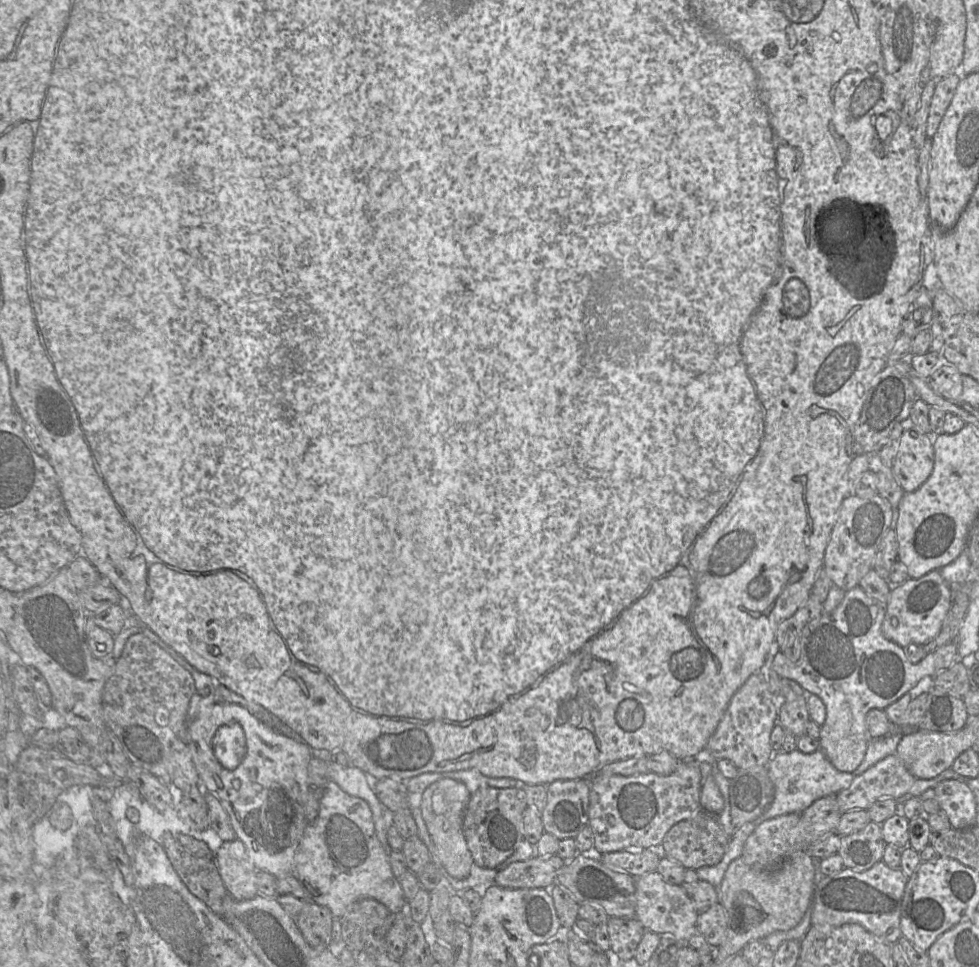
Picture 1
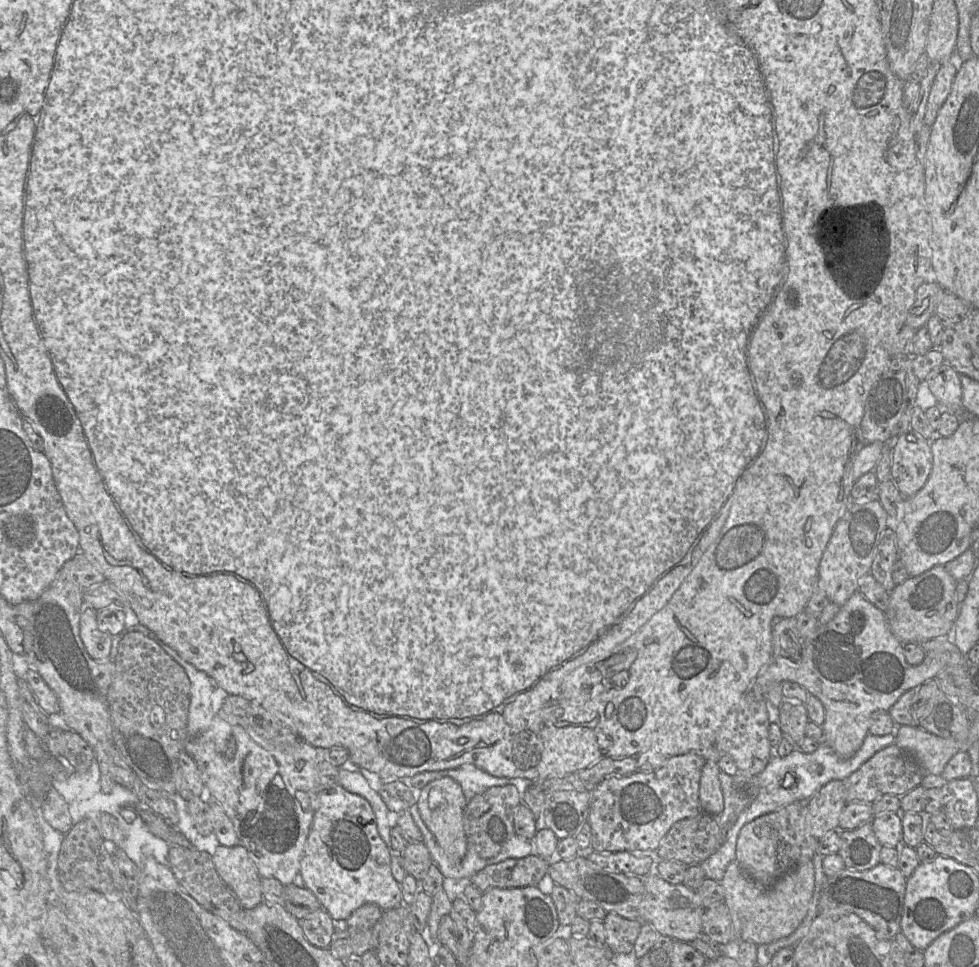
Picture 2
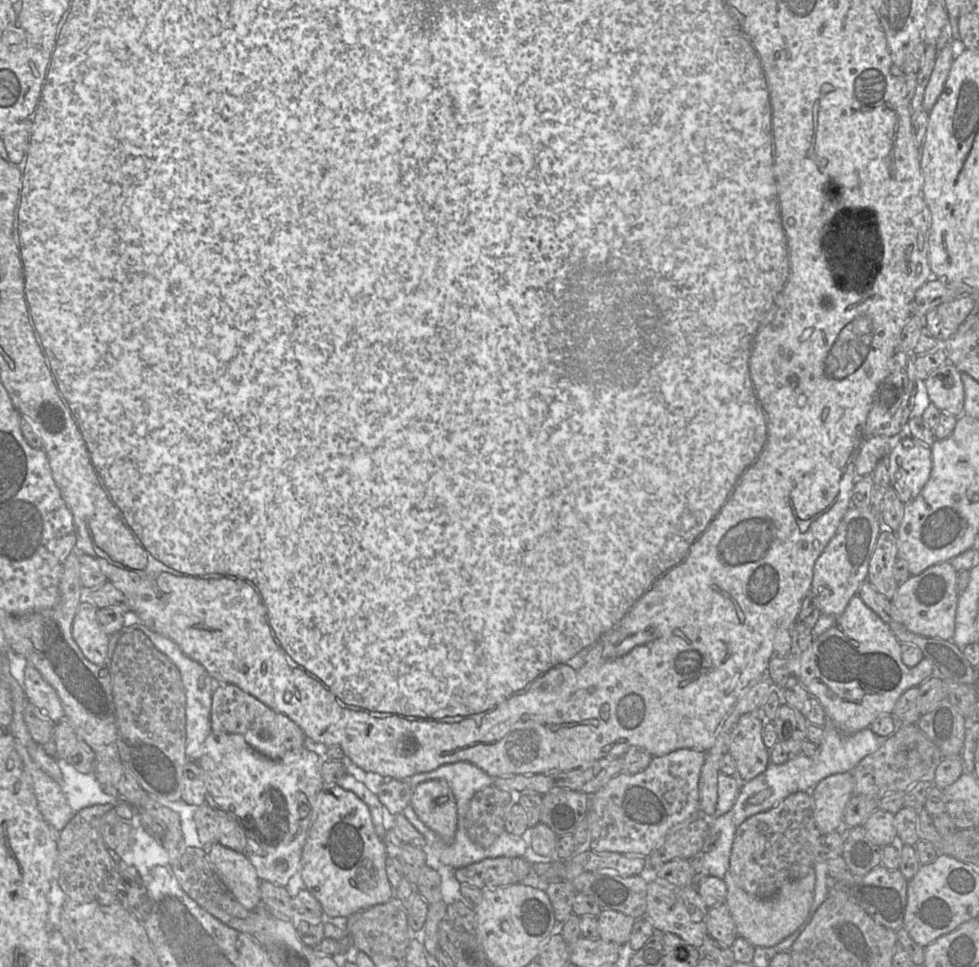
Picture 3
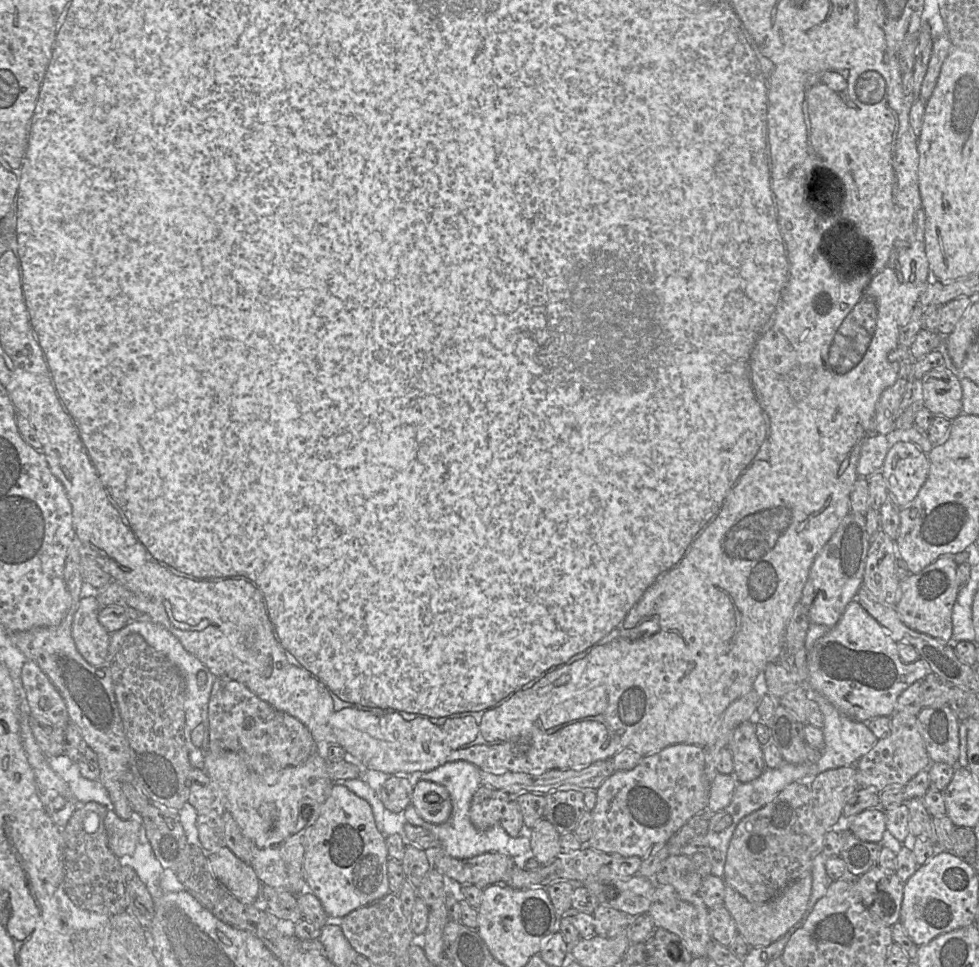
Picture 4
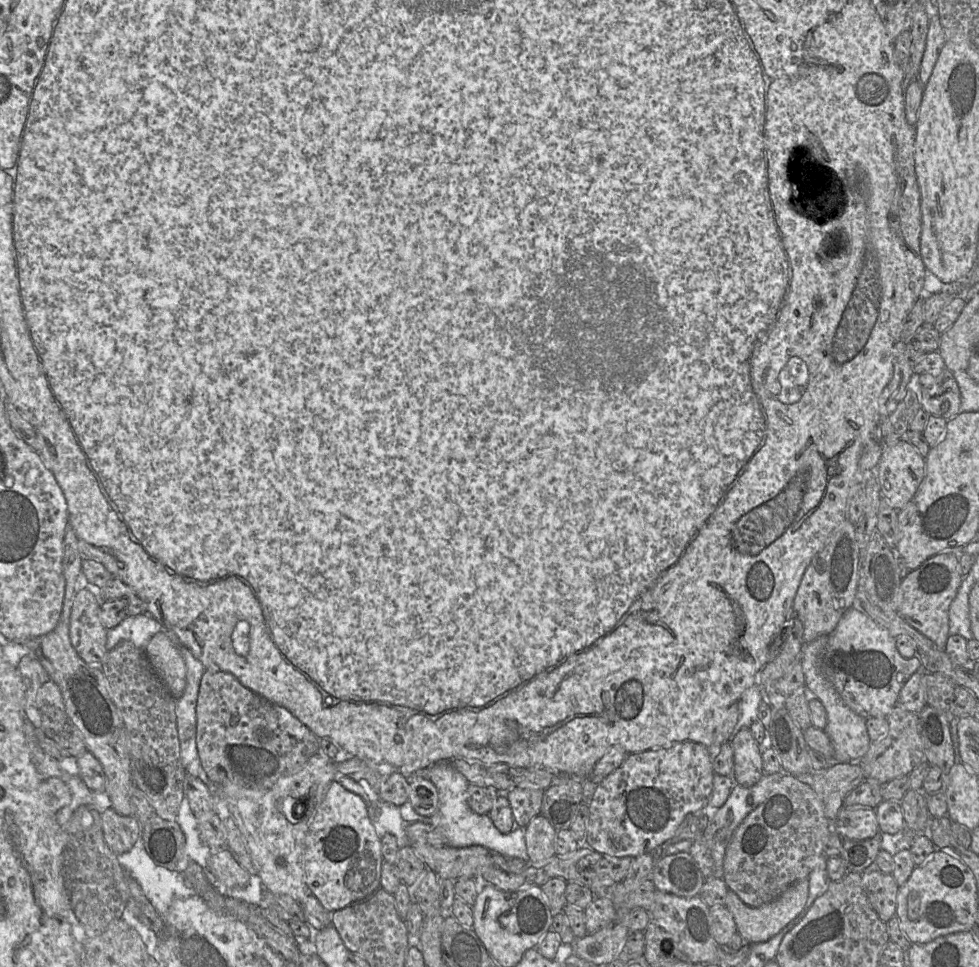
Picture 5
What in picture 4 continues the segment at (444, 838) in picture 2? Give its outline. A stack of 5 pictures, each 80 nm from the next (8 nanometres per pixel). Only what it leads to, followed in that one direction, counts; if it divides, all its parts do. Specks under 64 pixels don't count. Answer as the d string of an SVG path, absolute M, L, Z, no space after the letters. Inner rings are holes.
M420 778L414 779L411 804L427 822L445 823L452 812L448 790L441 784Z

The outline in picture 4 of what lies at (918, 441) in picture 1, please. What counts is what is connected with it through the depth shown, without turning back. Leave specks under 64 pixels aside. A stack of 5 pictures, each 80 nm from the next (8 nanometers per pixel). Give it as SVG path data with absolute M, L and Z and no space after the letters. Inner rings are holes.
M899 441L890 446L881 472L889 497L903 508L917 496L929 473L928 455L914 443Z

